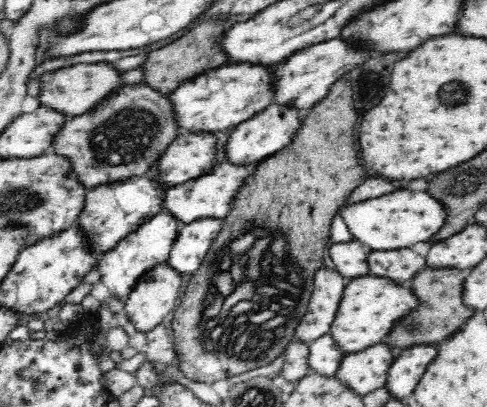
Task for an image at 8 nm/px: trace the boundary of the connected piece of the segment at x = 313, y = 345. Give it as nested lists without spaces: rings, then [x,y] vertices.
[[[331,333],[309,343],[309,351],[310,370],[324,376],[336,376],[346,355],[345,349]]]

